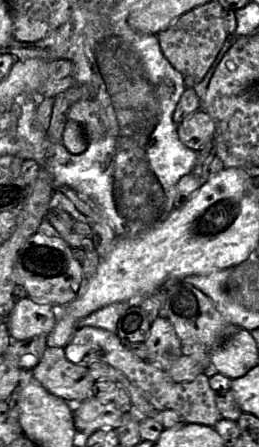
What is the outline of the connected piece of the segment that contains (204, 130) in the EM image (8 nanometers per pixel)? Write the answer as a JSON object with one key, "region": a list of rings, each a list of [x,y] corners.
{"region":[[[200,109],[178,125],[177,134],[186,147],[197,152],[215,138],[216,126],[209,114]]]}

